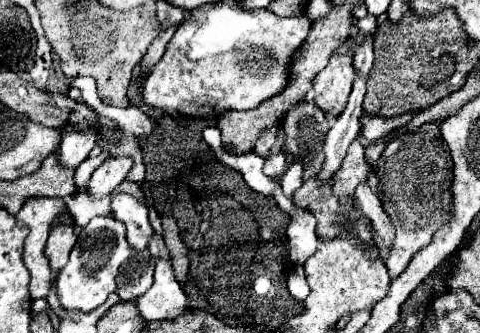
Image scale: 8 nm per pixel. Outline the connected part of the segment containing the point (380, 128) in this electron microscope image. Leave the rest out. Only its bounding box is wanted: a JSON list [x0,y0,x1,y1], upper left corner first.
[361,109,419,145]

